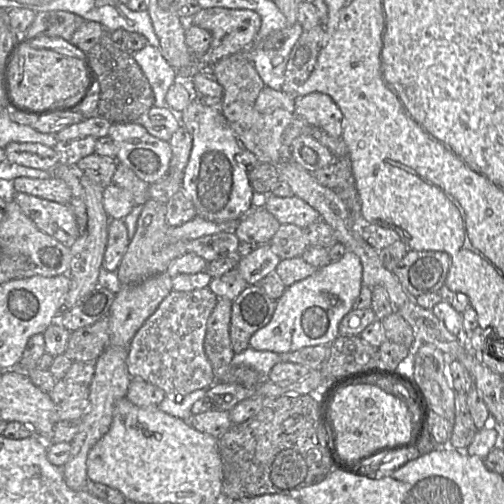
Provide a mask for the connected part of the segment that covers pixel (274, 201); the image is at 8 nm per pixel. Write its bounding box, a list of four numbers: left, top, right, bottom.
[261,194,321,228]

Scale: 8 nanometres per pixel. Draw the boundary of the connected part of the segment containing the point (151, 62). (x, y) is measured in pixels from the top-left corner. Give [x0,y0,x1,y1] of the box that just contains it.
[129,44,178,109]

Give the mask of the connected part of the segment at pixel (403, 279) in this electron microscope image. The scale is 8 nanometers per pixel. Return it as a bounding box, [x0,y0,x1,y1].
[392,250,451,298]

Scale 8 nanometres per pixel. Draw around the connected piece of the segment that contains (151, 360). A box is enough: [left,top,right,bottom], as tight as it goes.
[127,288,218,396]

